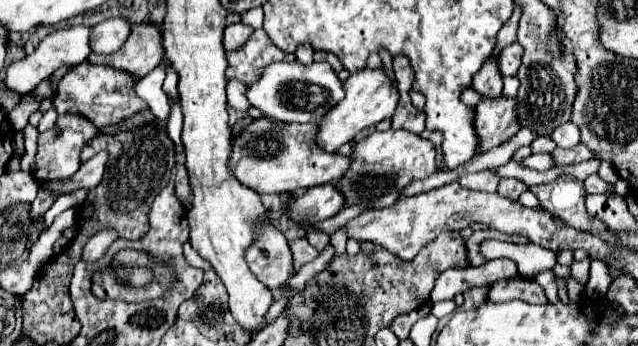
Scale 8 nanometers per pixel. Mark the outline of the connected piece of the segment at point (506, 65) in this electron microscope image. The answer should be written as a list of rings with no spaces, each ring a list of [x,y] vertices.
[[[513,42],[507,48],[501,50],[501,58],[499,58],[499,70],[503,76],[515,76],[521,64],[521,56],[523,56],[523,48],[521,44]]]

